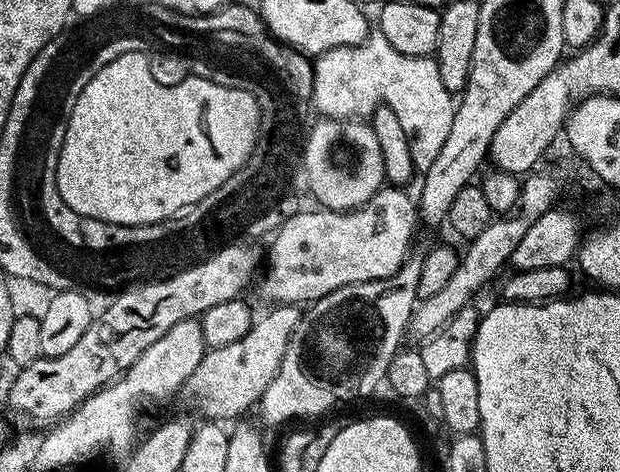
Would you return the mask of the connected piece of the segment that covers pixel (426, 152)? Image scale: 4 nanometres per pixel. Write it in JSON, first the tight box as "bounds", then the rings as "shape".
{"bounds":[331,33,457,171],"shape":[[[376,33],[370,39],[369,44],[348,46],[342,51],[342,54],[344,64],[355,75],[352,78],[347,74],[336,76],[335,87],[331,90],[331,98],[335,101],[336,108],[340,110],[336,111],[343,116],[359,116],[362,115],[359,113],[362,112],[363,106],[364,111],[367,112],[374,110],[379,103],[393,108],[397,120],[401,120],[401,128],[405,128],[409,138],[409,152],[413,156],[416,171],[427,170],[429,164],[433,164],[433,160],[437,160],[437,152],[441,152],[441,144],[445,144],[445,139],[449,136],[449,127],[453,125],[453,116],[457,105],[452,91],[447,90],[445,84],[441,84],[441,72],[439,71],[438,62],[431,56],[426,58],[405,56],[401,52],[397,52],[393,48],[393,44],[389,44],[389,40],[385,40],[385,36],[380,33]]]}

